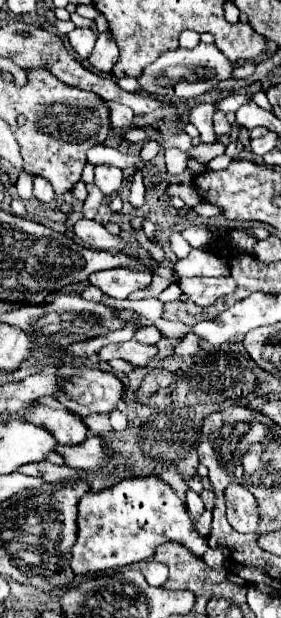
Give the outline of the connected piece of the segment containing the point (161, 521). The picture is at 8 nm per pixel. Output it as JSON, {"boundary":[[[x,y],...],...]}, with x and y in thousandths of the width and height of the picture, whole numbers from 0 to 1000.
{"boundary":[[[559,769],[431,775],[367,794],[317,794],[281,811],[274,879],[253,892],[253,921],[274,930],[338,927],[395,917],[445,917],[516,908],[566,879],[623,875],[673,885],[694,898],[737,892],[737,872],[687,853],[687,837],[601,782]]]}

